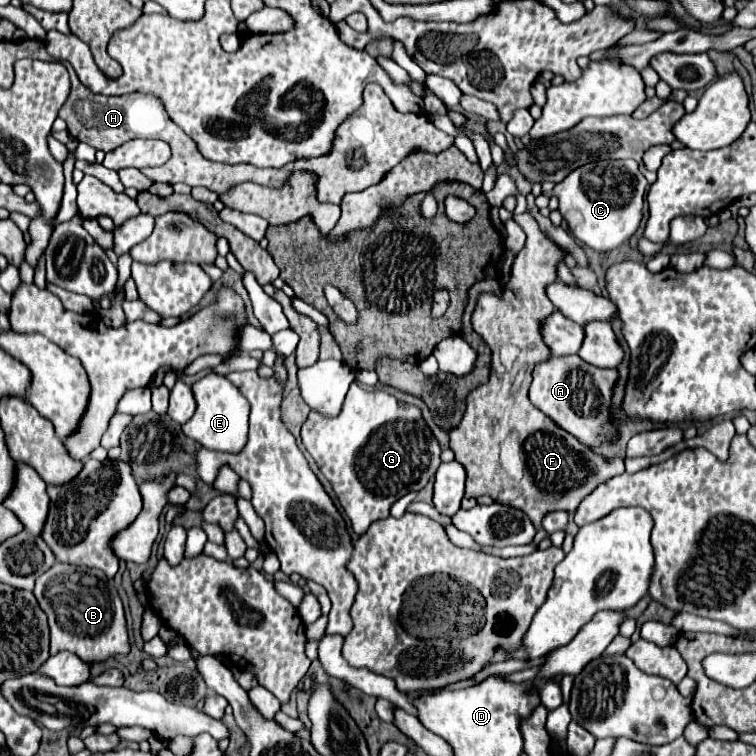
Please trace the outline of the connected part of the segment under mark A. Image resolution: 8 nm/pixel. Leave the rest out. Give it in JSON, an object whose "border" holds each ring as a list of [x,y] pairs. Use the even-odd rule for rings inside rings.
{"border":[[[579,355],[551,357],[547,363],[539,363],[535,367],[529,399],[545,415],[555,419],[555,423],[559,423],[559,427],[563,427],[567,433],[591,447],[601,447],[619,437],[619,427],[611,413],[611,399],[617,379],[617,369],[591,367],[589,363],[583,363]]]}

